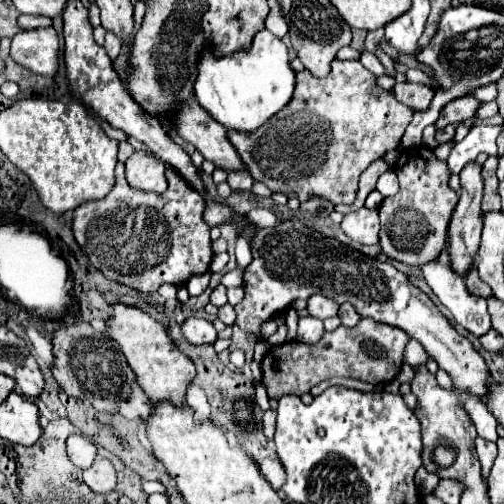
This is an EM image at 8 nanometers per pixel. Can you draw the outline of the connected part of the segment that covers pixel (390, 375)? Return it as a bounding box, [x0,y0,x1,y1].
[262,319,410,399]

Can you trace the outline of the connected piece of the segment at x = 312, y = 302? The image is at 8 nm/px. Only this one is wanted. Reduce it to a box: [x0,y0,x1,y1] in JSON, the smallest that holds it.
[308,295,338,319]

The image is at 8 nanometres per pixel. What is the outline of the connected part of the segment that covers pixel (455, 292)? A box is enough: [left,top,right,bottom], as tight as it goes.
[420,259,492,337]

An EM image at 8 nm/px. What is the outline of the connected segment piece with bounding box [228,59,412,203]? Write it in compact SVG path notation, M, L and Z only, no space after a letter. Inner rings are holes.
M334 61L332 71L324 79L316 79L310 71L296 71L296 87L292 101L284 111L278 111L260 131L228 131L228 139L238 151L250 175L268 185L272 191L282 191L288 197L306 201L314 195L326 197L332 203L352 203L358 191L360 173L388 149L396 149L412 119L412 109L398 103L390 91L378 87L376 77L360 61Z

